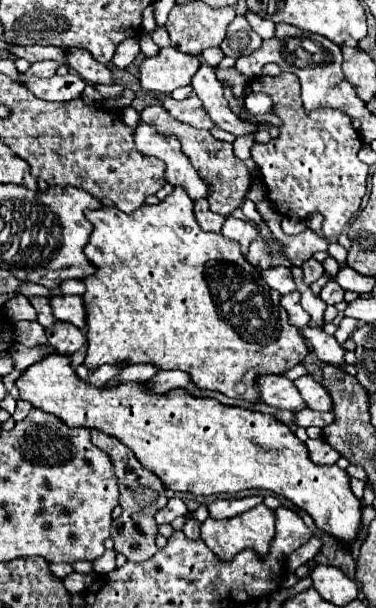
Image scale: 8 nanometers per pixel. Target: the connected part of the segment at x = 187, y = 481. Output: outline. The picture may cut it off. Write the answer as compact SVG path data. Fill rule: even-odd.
M48 355L42 361L28 367L16 381L20 389L20 399L32 403L56 415L68 427L88 427L98 429L106 435L116 437L124 443L136 459L152 471L160 481L172 491L190 491L194 495L214 495L214 493L238 493L244 489L268 489L286 499L296 507L310 513L320 531L332 533L342 543L352 543L360 529L360 501L350 491L350 477L338 465L316 465L308 457L306 445L276 417L246 411L242 407L226 407L216 399L192 397L184 389L174 389L166 395L152 393L144 383L122 383L118 387L100 389L80 381L70 365L68 355Z

